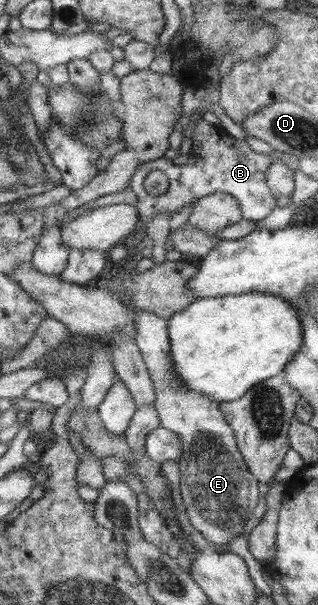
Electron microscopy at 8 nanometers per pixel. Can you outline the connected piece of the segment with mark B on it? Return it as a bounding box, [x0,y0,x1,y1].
[130,119,277,226]

